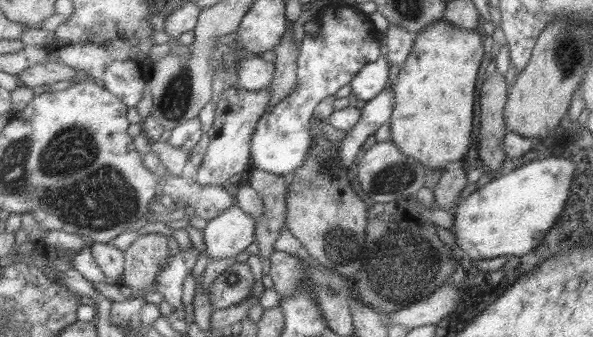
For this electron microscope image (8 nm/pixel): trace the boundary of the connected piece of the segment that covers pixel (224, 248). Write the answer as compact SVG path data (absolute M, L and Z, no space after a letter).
M239 204L211 220L205 230L206 255L209 260L240 256L257 242L258 224L259 220Z

